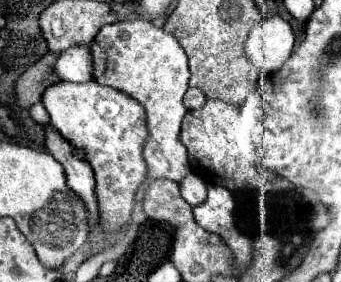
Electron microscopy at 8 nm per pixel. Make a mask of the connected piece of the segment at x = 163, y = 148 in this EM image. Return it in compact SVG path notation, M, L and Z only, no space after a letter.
M142 19L118 21L98 31L90 43L90 53L94 81L128 93L146 109L148 139L144 145L144 161L148 167L148 181L162 177L180 183L190 173L186 149L178 139L182 119L188 111L182 97L189 88L190 69L186 53L176 37Z

